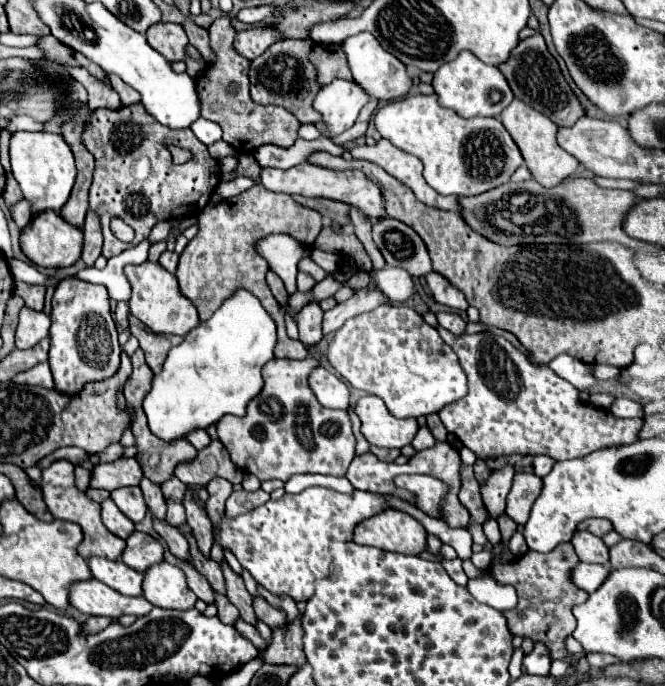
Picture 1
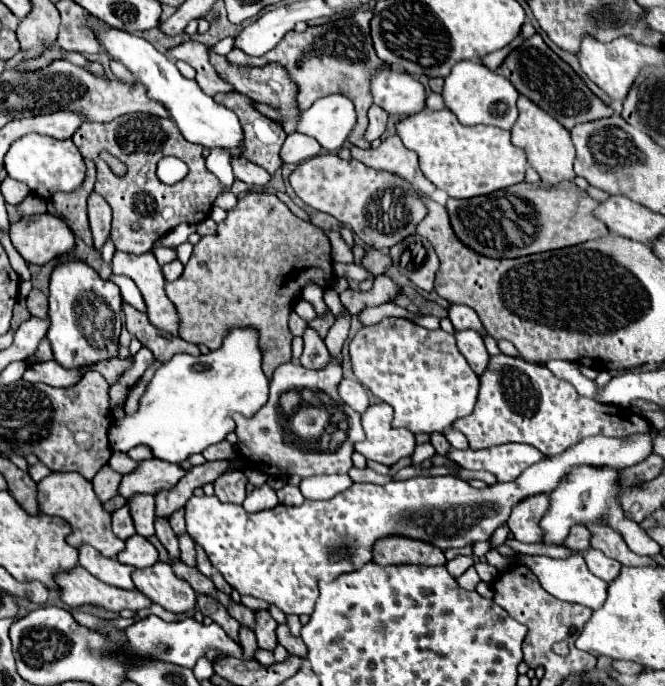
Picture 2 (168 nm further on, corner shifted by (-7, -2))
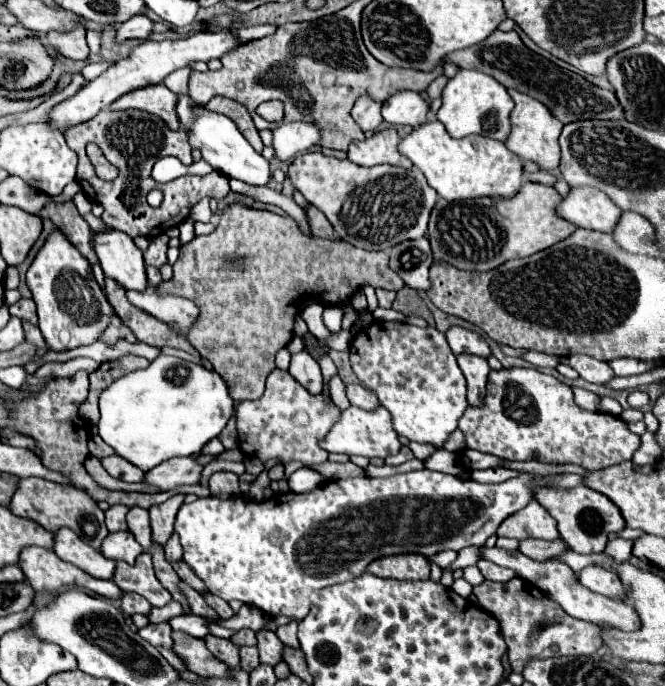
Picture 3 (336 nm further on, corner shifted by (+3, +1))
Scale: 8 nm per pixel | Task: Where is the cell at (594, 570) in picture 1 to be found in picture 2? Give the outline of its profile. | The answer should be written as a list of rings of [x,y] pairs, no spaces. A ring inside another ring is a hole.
[[[572,554],[568,558],[550,558],[550,556],[516,556],[516,562],[530,568],[538,582],[542,584],[542,588],[546,592],[550,592],[552,596],[556,596],[558,600],[564,602],[572,602],[572,604],[582,604],[588,606],[590,610],[598,610],[602,608],[602,604],[606,602],[606,588],[608,584],[604,580],[594,578],[594,574],[586,568],[586,562],[582,558],[582,554]]]

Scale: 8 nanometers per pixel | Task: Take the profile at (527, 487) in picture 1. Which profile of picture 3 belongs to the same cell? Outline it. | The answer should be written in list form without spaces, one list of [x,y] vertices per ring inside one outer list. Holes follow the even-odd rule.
[[[532,499],[524,509],[516,511],[512,517],[506,517],[500,523],[498,537],[512,537],[518,541],[528,539],[528,537],[554,541],[560,537],[560,533],[550,513],[538,501]]]

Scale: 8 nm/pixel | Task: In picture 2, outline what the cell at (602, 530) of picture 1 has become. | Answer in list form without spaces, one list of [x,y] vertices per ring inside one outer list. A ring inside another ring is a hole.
[[[574,526],[570,528],[566,540],[562,542],[564,548],[572,550],[572,552],[586,552],[590,548],[590,534],[584,526]]]

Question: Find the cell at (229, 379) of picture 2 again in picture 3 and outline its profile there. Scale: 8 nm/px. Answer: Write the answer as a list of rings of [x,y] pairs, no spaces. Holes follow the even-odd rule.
[[[158,355],[146,369],[132,371],[104,389],[104,393],[100,395],[98,433],[104,443],[114,447],[116,455],[124,457],[142,471],[150,471],[166,459],[198,455],[208,441],[220,435],[220,431],[230,421],[232,413],[234,399],[230,397],[230,387],[214,369],[206,369],[196,363],[186,363],[178,357]]]

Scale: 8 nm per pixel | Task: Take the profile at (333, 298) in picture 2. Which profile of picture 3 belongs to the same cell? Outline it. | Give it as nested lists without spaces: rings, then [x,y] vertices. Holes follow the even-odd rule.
[[[326,307],[326,309],[324,309],[324,323],[326,323],[326,327],[328,327],[332,333],[340,331],[342,315],[344,315],[344,313],[342,313],[340,307]]]

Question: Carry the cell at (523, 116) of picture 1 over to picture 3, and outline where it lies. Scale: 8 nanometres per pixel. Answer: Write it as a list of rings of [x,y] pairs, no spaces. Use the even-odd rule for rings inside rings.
[[[516,89],[508,91],[510,97],[514,99],[514,109],[510,113],[510,135],[506,137],[506,147],[516,153],[522,161],[534,161],[538,163],[540,169],[544,171],[554,171],[560,165],[560,147],[558,147],[558,137],[562,131],[562,123],[552,117],[552,113],[536,99],[530,95],[524,95]]]

